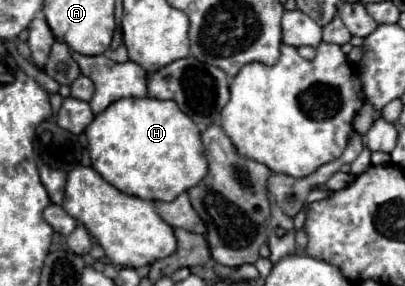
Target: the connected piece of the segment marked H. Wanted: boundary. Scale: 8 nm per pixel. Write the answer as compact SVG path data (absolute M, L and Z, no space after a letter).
M120 98L86 128L92 168L118 190L144 200L170 202L196 186L208 172L200 130L174 100Z

